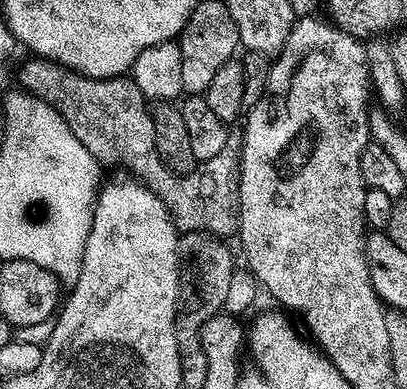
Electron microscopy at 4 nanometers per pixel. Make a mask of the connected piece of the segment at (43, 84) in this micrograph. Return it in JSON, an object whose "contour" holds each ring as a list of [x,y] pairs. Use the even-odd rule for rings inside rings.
{"contour":[[[30,57],[30,60],[18,71],[18,79],[21,90],[43,99],[45,103],[54,107],[64,121],[68,121],[68,129],[92,153],[92,157],[97,159],[99,164],[120,163],[127,167],[127,172],[132,173],[133,178],[141,181],[146,188],[170,210],[170,218],[174,220],[174,226],[179,232],[206,231],[210,235],[219,237],[230,237],[238,229],[238,161],[240,158],[240,143],[237,138],[231,137],[216,153],[216,157],[199,162],[193,171],[187,175],[175,175],[167,169],[164,161],[160,161],[160,153],[156,153],[156,137],[150,124],[150,111],[148,101],[140,93],[140,89],[135,85],[133,78],[126,75],[117,75],[111,79],[93,79],[87,75],[81,75],[78,71],[73,71],[67,67],[62,67],[58,63],[53,63],[51,59],[39,59]]]}

